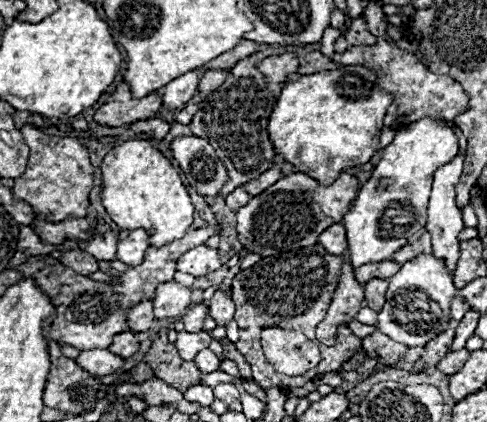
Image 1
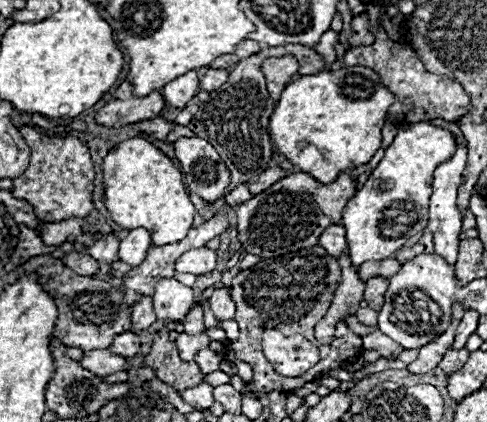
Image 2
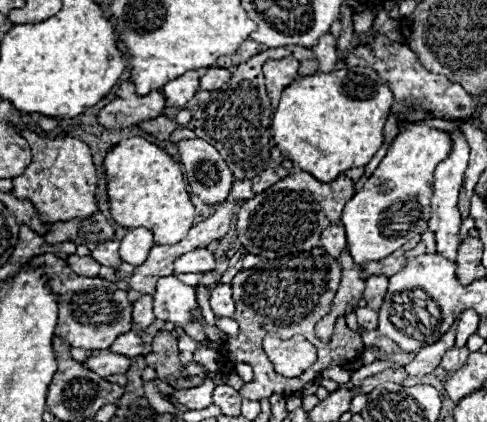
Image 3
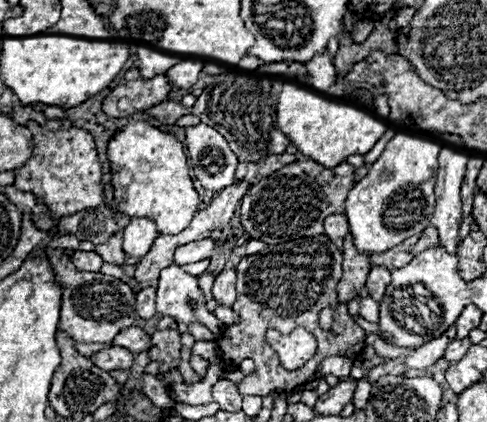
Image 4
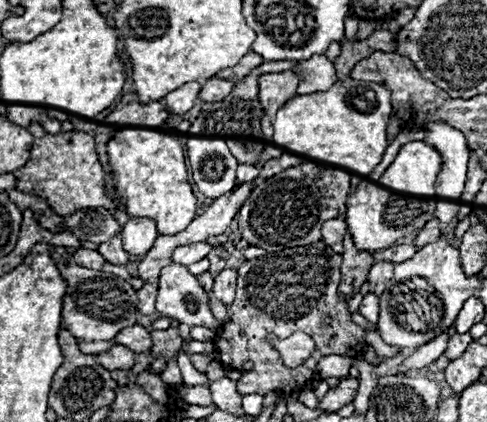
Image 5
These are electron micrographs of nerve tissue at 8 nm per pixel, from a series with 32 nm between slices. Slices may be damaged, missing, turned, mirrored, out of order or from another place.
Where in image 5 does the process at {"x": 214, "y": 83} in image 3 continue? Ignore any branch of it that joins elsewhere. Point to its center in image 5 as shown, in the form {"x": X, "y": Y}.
{"x": 217, "y": 89}

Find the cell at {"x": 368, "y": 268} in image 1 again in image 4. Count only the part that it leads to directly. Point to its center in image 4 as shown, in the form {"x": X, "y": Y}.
{"x": 392, "y": 260}

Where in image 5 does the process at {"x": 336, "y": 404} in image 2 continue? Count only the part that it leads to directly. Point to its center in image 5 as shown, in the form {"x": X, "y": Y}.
{"x": 345, "y": 394}

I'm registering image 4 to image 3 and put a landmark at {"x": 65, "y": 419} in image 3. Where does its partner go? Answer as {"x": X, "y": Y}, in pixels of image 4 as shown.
{"x": 66, "y": 413}

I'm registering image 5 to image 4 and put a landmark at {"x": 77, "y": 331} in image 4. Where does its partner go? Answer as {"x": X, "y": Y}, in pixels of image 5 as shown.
{"x": 78, "y": 329}

